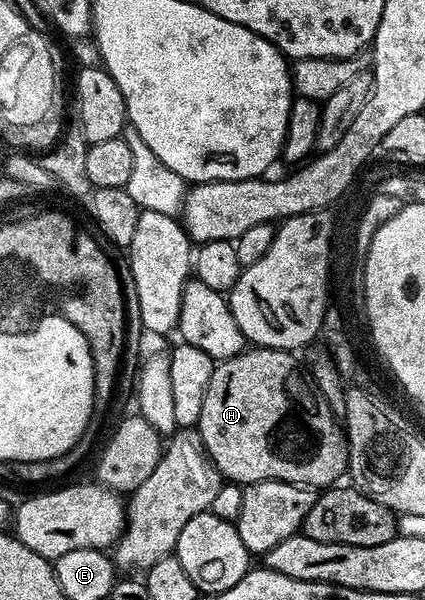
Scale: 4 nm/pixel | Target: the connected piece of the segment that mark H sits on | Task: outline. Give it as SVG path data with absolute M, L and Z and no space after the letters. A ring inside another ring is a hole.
M255 345L215 365L197 424L202 446L230 484L284 481L330 488L348 470L343 423L329 410L289 350Z

